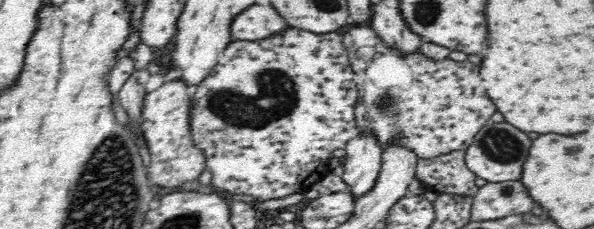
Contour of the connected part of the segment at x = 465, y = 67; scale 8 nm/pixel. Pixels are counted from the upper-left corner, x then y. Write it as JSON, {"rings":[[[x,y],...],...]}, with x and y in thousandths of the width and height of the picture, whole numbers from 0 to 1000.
{"rings":[[[599,105],[576,148],[576,170],[598,319],[604,406],[598,445],[598,568],[604,590],[628,590],[638,642],[682,642],[702,677],[704,694],[727,694],[763,659],[785,659],[798,594],[833,498],[830,445],[813,402],[813,349],[806,332],[806,288],[786,262],[726,262],[710,227],[675,227],[652,205],[621,105]]]}

